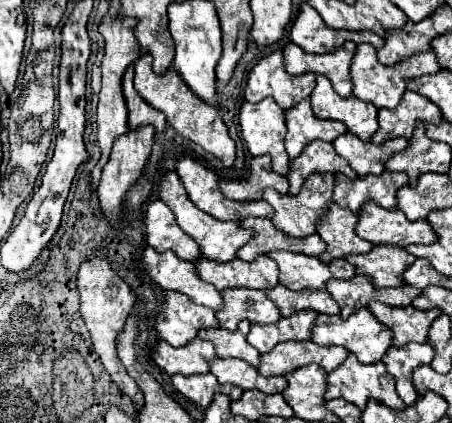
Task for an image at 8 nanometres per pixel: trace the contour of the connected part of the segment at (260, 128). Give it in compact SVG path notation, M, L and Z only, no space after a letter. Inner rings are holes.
M265 98L257 104L243 102L239 114L241 134L247 142L247 150L251 156L269 154L271 168L277 174L287 174L289 170L289 156L285 152L285 116L283 110L275 104L273 98Z

